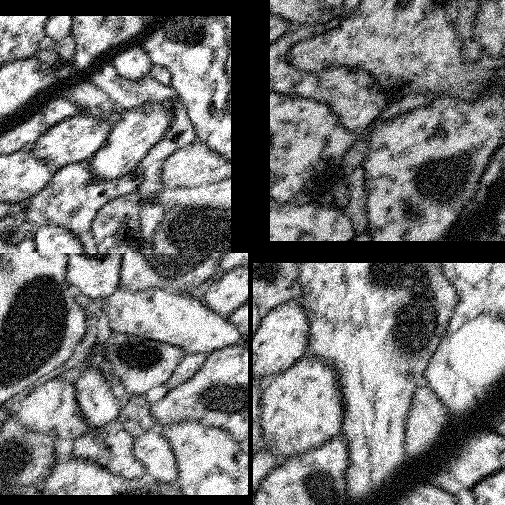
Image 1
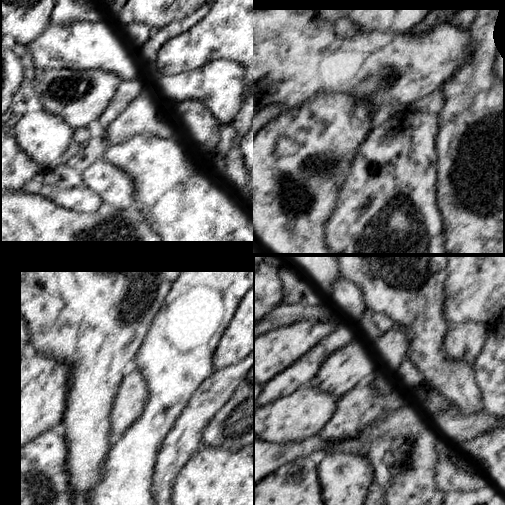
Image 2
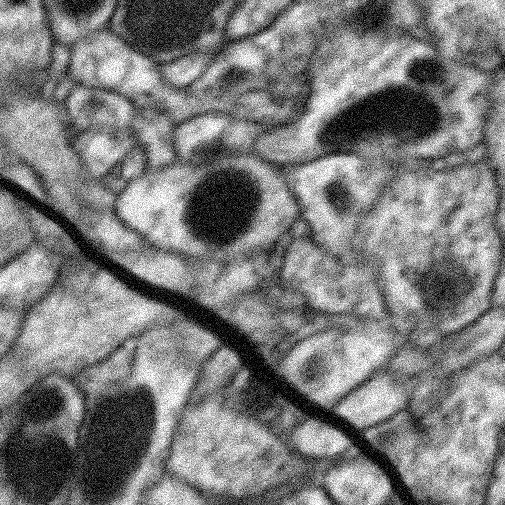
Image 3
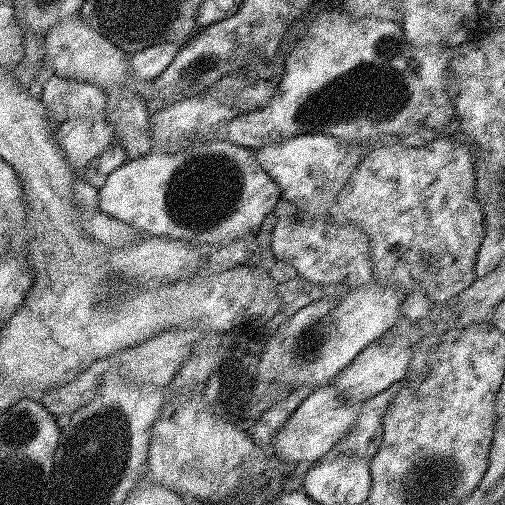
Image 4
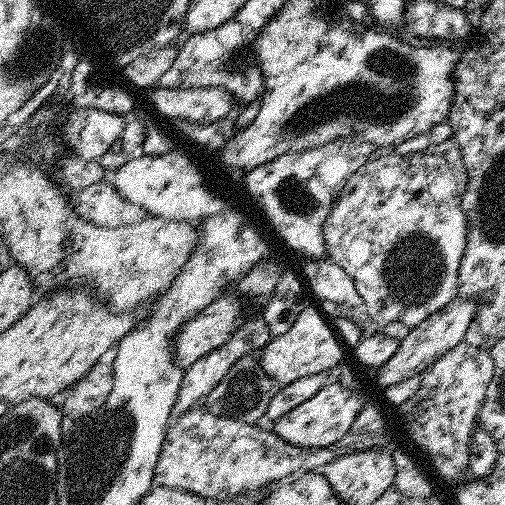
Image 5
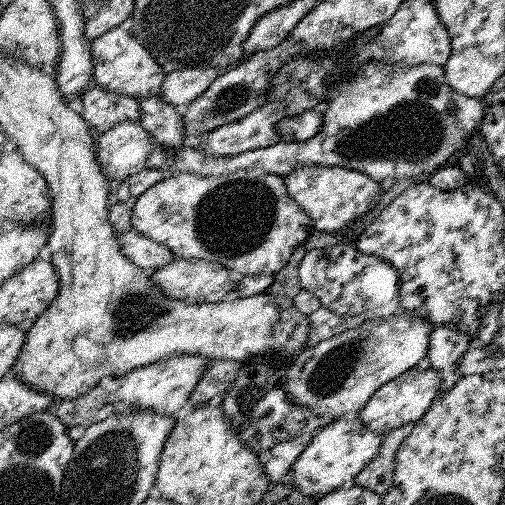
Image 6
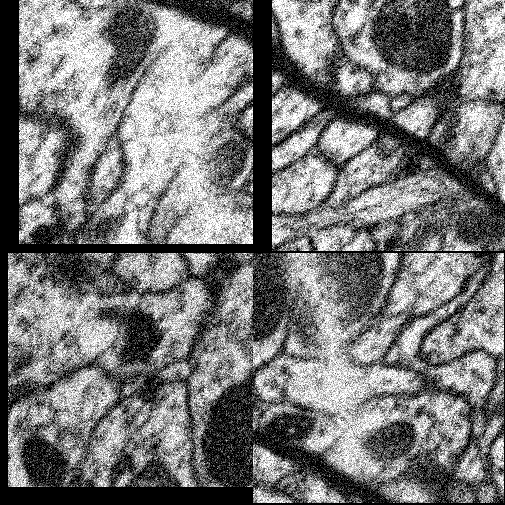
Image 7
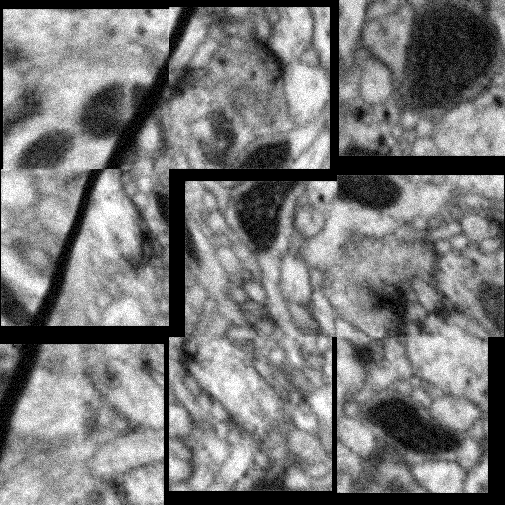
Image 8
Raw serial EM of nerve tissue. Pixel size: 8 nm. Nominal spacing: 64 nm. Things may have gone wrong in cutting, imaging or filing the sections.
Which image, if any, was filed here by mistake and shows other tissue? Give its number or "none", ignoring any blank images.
8

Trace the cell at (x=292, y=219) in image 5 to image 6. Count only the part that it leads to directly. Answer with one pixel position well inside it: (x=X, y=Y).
(x=334, y=197)

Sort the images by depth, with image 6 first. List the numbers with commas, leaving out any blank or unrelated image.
6, 4, 3, 5, 7, 2, 1

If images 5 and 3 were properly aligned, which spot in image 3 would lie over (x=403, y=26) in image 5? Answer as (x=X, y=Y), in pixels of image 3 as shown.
(x=449, y=40)

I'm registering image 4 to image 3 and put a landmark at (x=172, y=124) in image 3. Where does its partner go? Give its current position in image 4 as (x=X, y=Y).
(x=147, y=114)

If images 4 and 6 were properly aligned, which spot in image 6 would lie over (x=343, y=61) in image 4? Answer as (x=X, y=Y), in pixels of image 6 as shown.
(x=384, y=98)

